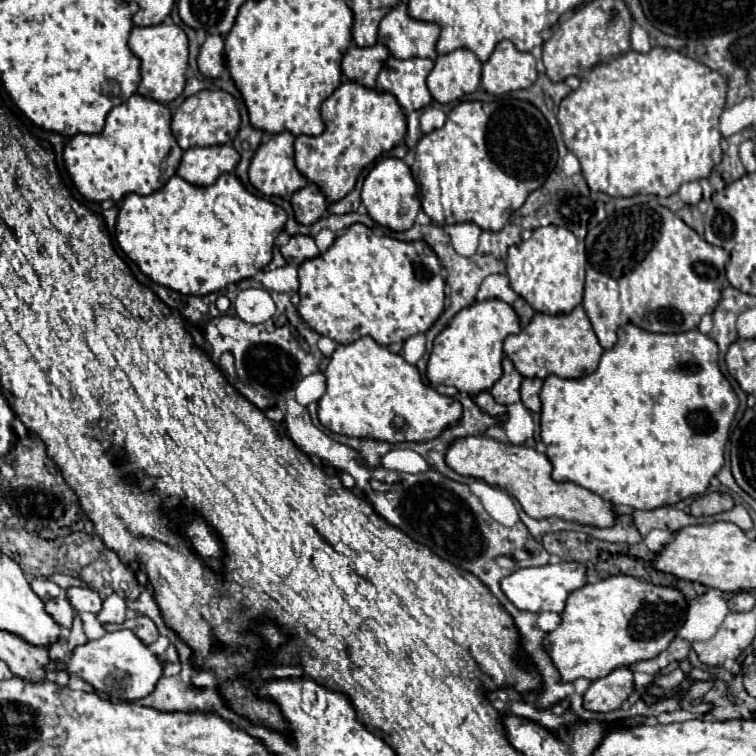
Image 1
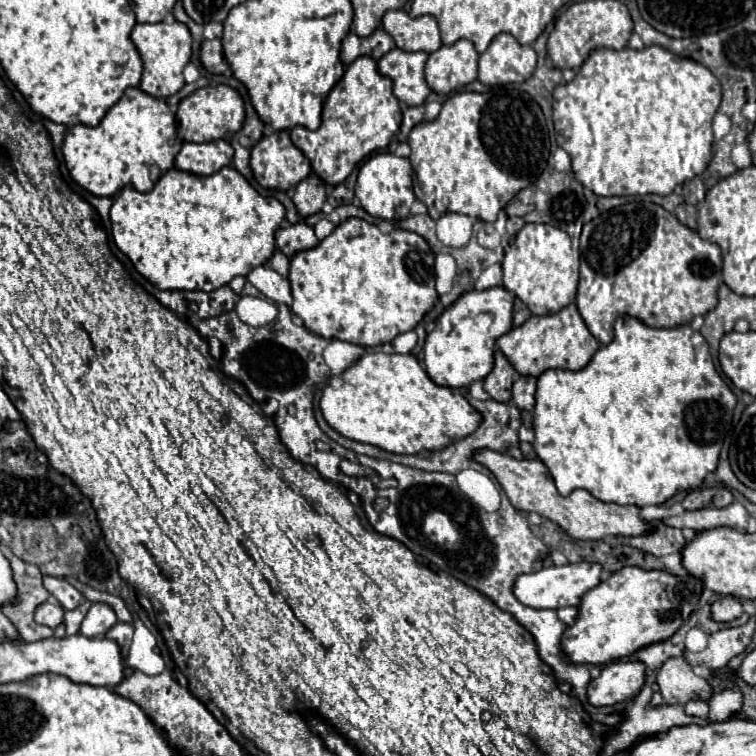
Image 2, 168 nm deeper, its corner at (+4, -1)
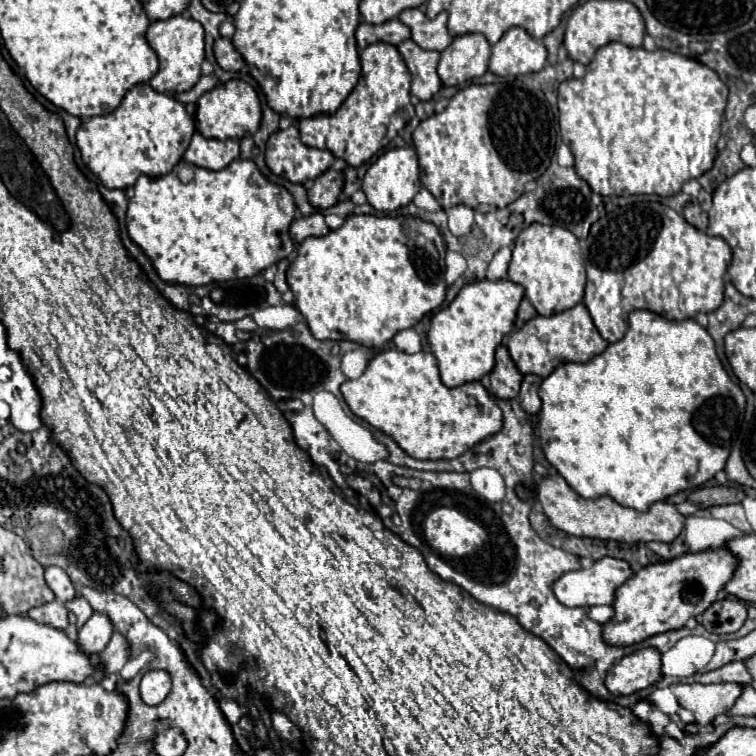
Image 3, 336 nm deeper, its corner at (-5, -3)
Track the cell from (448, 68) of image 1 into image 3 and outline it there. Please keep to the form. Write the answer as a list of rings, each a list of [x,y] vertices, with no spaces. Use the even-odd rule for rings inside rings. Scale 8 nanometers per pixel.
[[[466,33],[442,51],[438,75],[444,85],[462,87],[486,73],[490,61],[490,43],[482,33]]]

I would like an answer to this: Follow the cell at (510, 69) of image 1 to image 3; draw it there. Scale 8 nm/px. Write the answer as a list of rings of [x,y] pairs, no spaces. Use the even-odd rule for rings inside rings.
[[[512,27],[496,45],[492,45],[490,71],[502,77],[536,73],[544,67],[546,57],[548,53],[542,41],[528,35],[522,27]]]

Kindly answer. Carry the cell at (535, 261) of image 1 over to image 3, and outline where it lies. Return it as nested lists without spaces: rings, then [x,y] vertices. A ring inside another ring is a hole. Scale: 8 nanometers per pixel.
[[[532,223],[516,237],[508,277],[524,287],[528,301],[540,315],[552,315],[566,311],[582,301],[586,285],[585,264],[576,235],[562,227]]]

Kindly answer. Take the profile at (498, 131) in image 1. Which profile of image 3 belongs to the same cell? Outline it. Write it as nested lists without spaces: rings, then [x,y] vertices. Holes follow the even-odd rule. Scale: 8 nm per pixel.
[[[530,75],[490,85],[472,83],[460,89],[442,113],[434,113],[432,117],[422,119],[416,131],[412,133],[420,163],[420,181],[444,209],[460,203],[472,209],[476,209],[478,205],[510,205],[524,193],[526,183],[536,181],[548,169],[550,155],[554,153],[554,139],[556,133],[552,109],[540,85]]]

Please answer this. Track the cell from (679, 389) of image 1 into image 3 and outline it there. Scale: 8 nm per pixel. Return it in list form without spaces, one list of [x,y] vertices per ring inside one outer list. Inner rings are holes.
[[[636,309],[630,313],[626,335],[620,341],[608,345],[608,349],[604,353],[592,357],[586,363],[564,363],[564,365],[556,367],[556,371],[552,371],[542,381],[540,399],[542,399],[542,409],[538,413],[538,435],[540,435],[542,451],[544,451],[546,459],[550,461],[550,465],[556,467],[556,471],[566,479],[566,483],[580,497],[596,499],[596,497],[608,495],[614,501],[618,501],[620,505],[632,507],[636,511],[648,511],[648,507],[656,501],[668,499],[670,495],[684,491],[684,489],[700,487],[702,483],[712,479],[718,471],[722,471],[726,465],[726,459],[732,451],[732,435],[736,431],[738,421],[744,415],[744,405],[746,405],[746,397],[744,397],[742,389],[728,377],[726,369],[722,367],[722,363],[716,355],[714,341],[704,327],[700,327],[694,319],[670,321],[670,319],[666,319],[658,313],[646,311],[646,309]]]

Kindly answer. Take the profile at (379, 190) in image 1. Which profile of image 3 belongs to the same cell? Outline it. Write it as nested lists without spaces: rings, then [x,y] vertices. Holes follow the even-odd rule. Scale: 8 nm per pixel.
[[[396,147],[384,151],[366,171],[362,179],[362,191],[368,197],[368,203],[378,209],[378,211],[396,211],[404,205],[408,205],[414,195],[420,191],[420,169],[418,169],[418,159],[416,151],[412,147]]]

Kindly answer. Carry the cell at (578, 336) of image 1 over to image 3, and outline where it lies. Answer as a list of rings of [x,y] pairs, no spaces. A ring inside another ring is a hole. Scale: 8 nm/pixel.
[[[578,303],[576,307],[550,315],[550,317],[536,315],[522,329],[518,329],[516,333],[510,335],[506,347],[520,373],[524,373],[524,375],[534,373],[540,377],[548,377],[562,363],[590,361],[594,355],[600,355],[608,347],[608,343],[600,337],[598,329],[594,327],[592,317],[590,317],[588,309],[584,307],[584,303]]]

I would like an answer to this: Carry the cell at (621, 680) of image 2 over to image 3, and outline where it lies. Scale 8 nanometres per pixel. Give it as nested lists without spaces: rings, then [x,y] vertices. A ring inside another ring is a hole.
[[[646,647],[624,655],[606,675],[606,687],[614,695],[630,695],[634,691],[654,685],[662,673],[662,659],[656,647]]]

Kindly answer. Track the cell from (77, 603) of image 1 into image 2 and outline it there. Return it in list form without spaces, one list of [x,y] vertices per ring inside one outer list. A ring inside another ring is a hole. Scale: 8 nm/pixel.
[[[43,577],[43,583],[45,583],[45,589],[51,595],[55,595],[55,599],[63,605],[63,609],[75,609],[75,607],[81,605],[83,595],[73,585],[69,585],[65,579]]]

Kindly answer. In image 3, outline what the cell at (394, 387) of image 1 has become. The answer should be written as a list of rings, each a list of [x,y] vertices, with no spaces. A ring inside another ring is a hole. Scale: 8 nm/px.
[[[426,351],[378,353],[366,371],[342,385],[352,413],[384,431],[414,459],[456,459],[476,443],[502,429],[502,411],[480,381],[446,387],[440,381],[436,357]]]

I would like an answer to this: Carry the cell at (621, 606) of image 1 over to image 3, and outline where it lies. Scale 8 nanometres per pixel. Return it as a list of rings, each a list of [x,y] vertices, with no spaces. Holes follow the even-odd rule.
[[[726,545],[700,553],[684,553],[666,563],[642,567],[616,591],[616,615],[604,625],[604,639],[612,645],[632,645],[652,635],[684,627],[690,617],[704,613],[716,601],[718,591],[732,579],[736,567],[738,559]]]

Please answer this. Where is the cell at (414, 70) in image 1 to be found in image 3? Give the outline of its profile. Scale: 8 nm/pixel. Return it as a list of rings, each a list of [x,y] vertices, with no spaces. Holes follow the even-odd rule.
[[[406,39],[404,43],[400,43],[398,51],[402,53],[402,57],[412,73],[412,95],[416,95],[420,101],[432,99],[442,87],[442,81],[436,73],[440,53],[426,51],[426,49],[418,47],[412,39]]]

